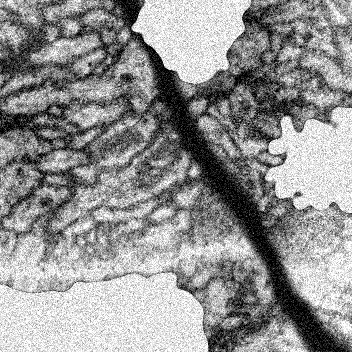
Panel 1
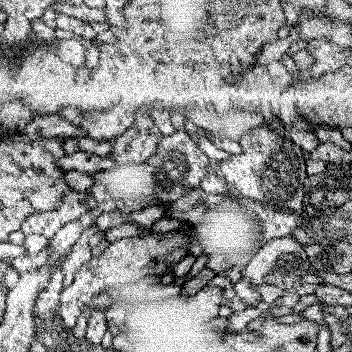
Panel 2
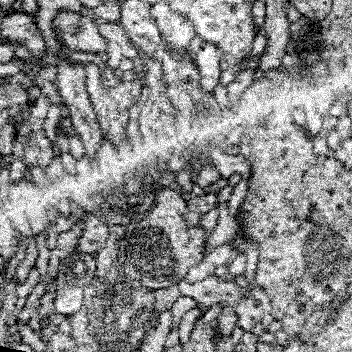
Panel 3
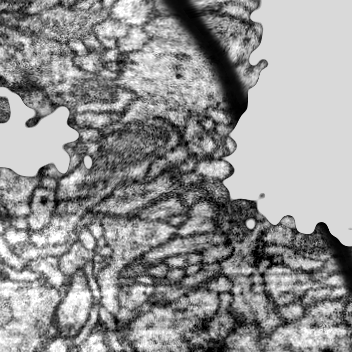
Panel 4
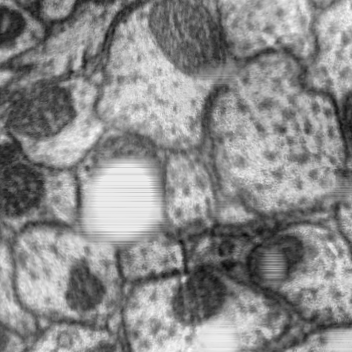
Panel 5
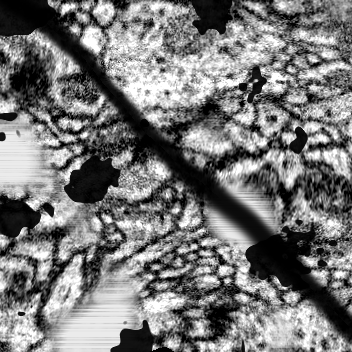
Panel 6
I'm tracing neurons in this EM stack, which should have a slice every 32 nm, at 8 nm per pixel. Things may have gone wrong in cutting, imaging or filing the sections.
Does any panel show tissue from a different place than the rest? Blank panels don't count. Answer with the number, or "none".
5

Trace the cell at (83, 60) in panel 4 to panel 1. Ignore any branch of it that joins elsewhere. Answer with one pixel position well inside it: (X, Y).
(64, 51)

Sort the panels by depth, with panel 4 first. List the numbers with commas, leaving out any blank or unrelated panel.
4, 6, 3, 1, 2

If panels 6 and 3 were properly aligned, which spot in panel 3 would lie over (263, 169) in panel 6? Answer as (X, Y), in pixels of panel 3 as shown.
(176, 275)

